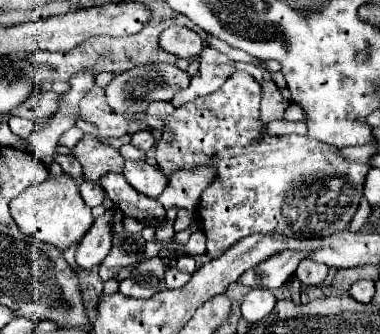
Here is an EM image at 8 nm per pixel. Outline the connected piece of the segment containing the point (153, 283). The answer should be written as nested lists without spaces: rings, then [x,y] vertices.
[[[155,256],[147,262],[141,262],[129,278],[119,282],[119,292],[131,298],[151,298],[157,292],[163,292],[165,286],[165,270],[167,264],[163,258]]]

